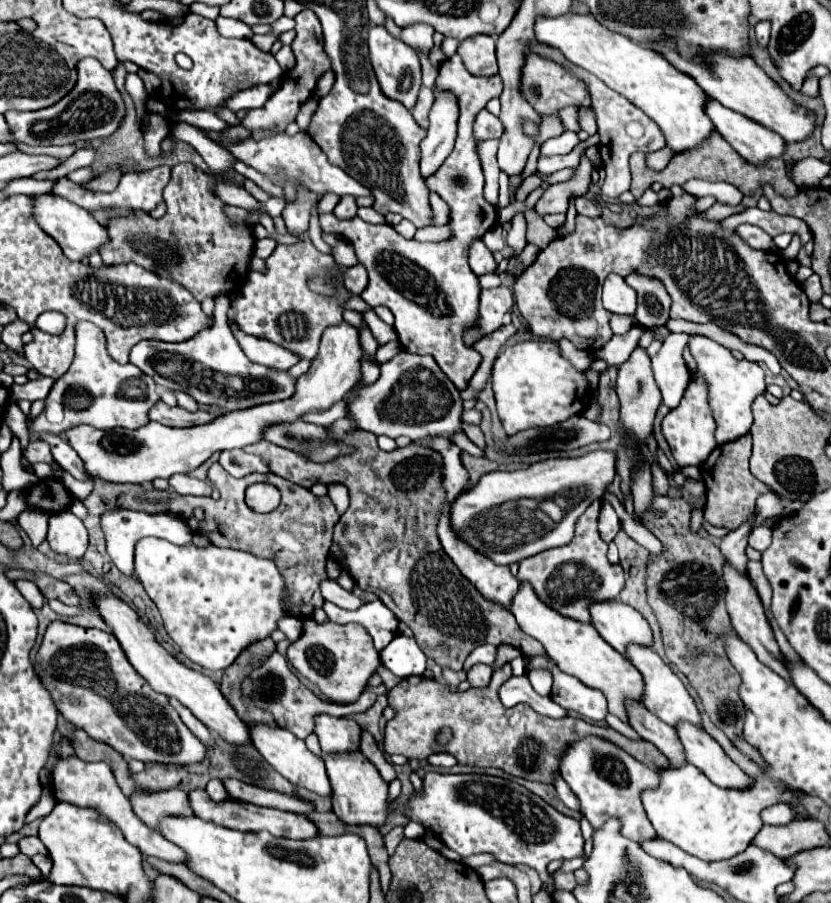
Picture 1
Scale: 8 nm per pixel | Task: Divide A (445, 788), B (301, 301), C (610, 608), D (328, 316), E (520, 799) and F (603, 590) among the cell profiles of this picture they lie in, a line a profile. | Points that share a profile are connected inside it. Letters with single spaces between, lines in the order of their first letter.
A E
B D
C
F

